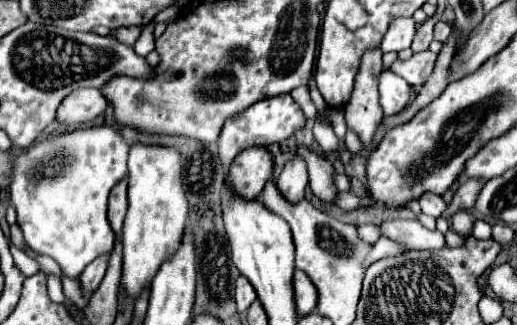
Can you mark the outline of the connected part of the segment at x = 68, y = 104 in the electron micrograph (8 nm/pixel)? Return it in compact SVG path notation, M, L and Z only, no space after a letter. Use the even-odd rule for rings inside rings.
M76 89L58 107L56 123L64 129L76 129L102 115L106 107L108 101L102 97L100 89Z

